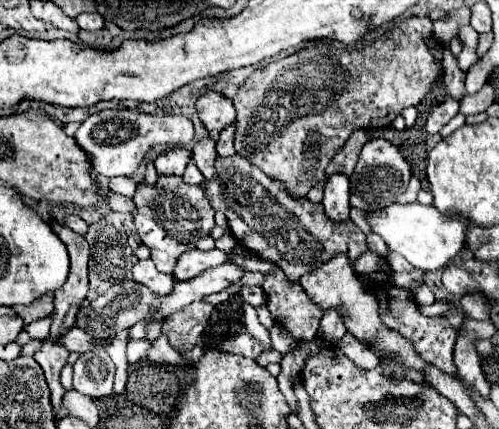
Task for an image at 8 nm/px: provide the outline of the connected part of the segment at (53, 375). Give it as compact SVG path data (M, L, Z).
M44 342L42 348L34 354L34 360L42 366L46 382L50 386L54 412L58 412L62 408L62 396L66 392L60 384L60 370L64 368L64 364L68 360L68 354L70 352L66 348L62 348L60 344L52 344L52 342Z

